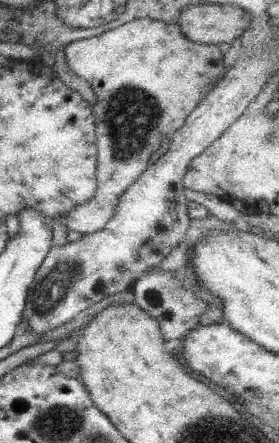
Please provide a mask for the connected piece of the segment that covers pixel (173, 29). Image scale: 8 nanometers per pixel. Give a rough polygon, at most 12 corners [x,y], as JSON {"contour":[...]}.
{"contour":[[131,17],[64,46],[91,84],[101,231],[224,71],[219,45]]}

